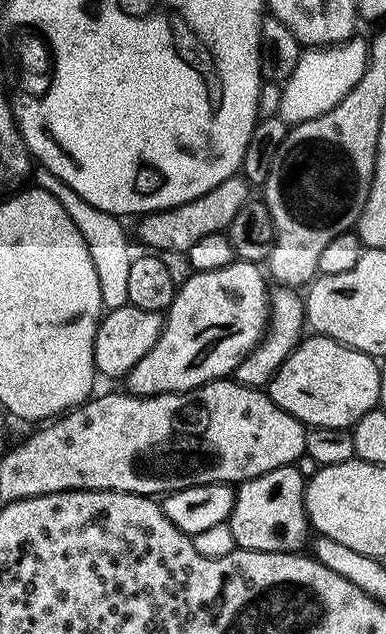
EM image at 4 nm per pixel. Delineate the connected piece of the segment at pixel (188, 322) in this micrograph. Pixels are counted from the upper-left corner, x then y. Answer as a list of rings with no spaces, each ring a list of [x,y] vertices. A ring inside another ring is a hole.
[[[235,260],[230,263],[223,269],[207,270],[194,272],[194,274],[187,280],[181,287],[176,288],[174,301],[168,307],[163,322],[163,329],[161,334],[158,337],[158,340],[154,343],[153,349],[149,351],[130,370],[128,375],[125,377],[125,383],[127,383],[126,390],[132,395],[139,395],[143,398],[147,398],[150,395],[165,395],[165,394],[174,394],[181,395],[181,393],[187,391],[186,393],[201,389],[205,383],[206,385],[214,383],[218,379],[228,378],[231,374],[234,374],[234,371],[247,356],[256,344],[259,343],[260,339],[266,334],[266,330],[270,322],[270,298],[269,298],[269,286],[267,287],[265,281],[267,282],[266,276],[264,275],[262,268],[251,262],[245,262],[243,260]]]

